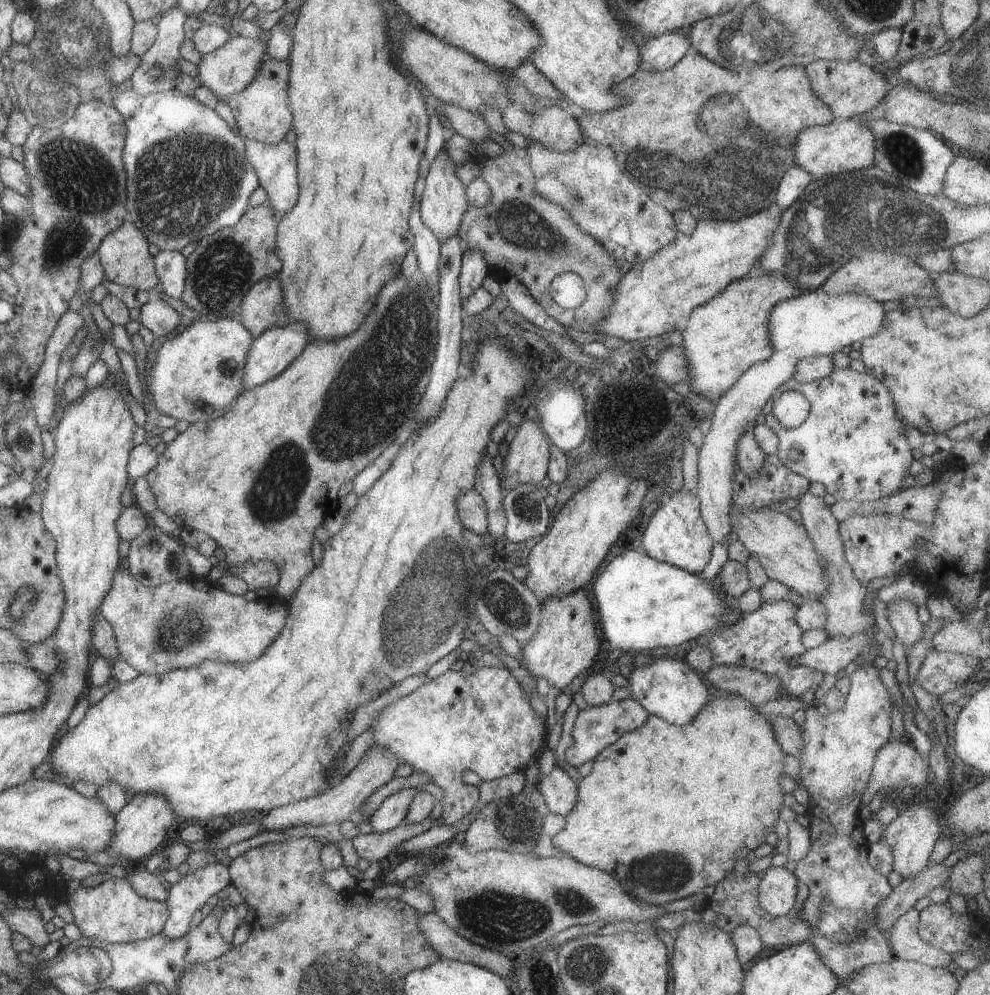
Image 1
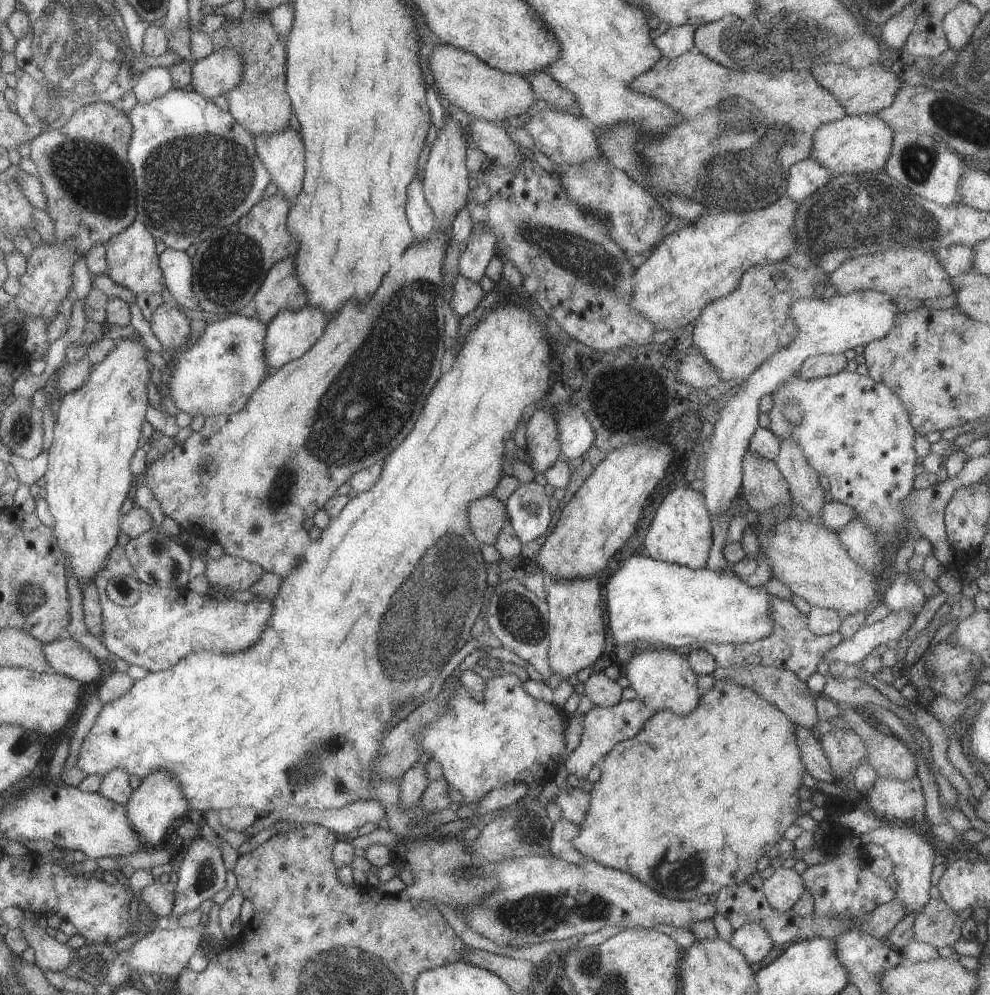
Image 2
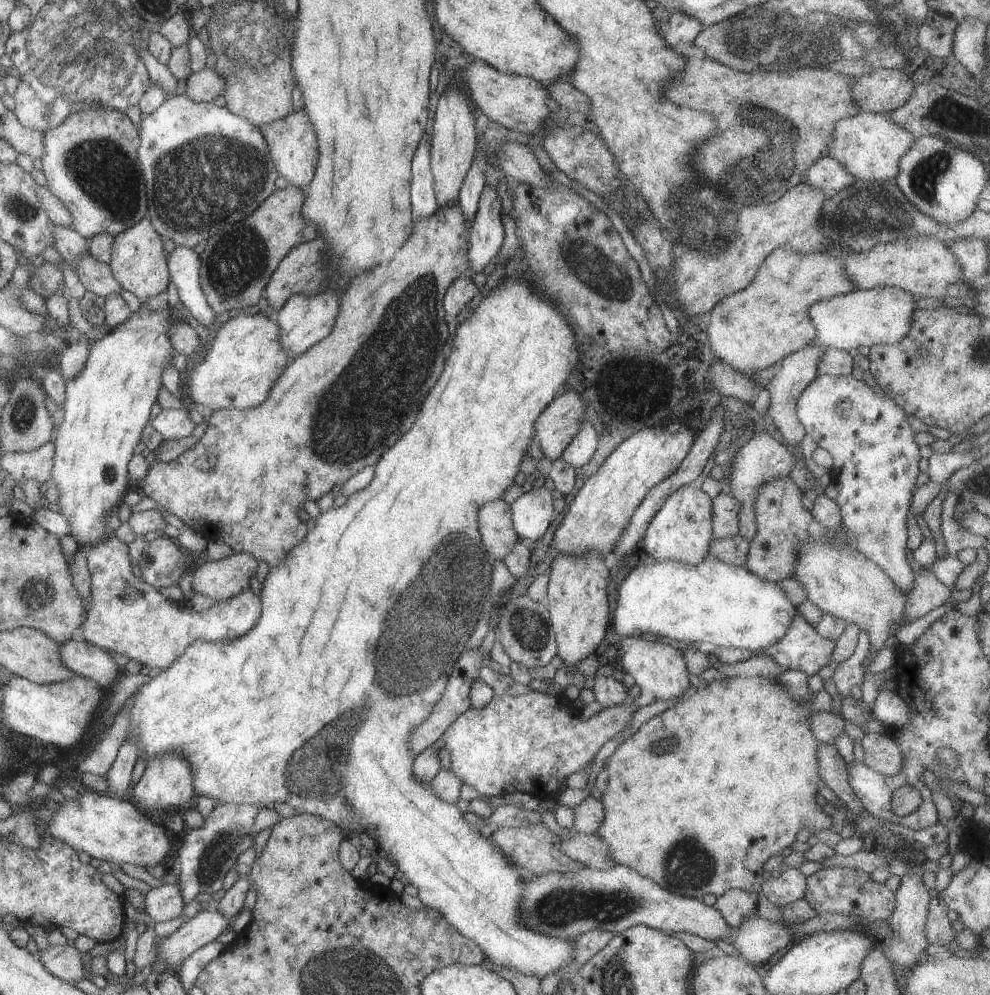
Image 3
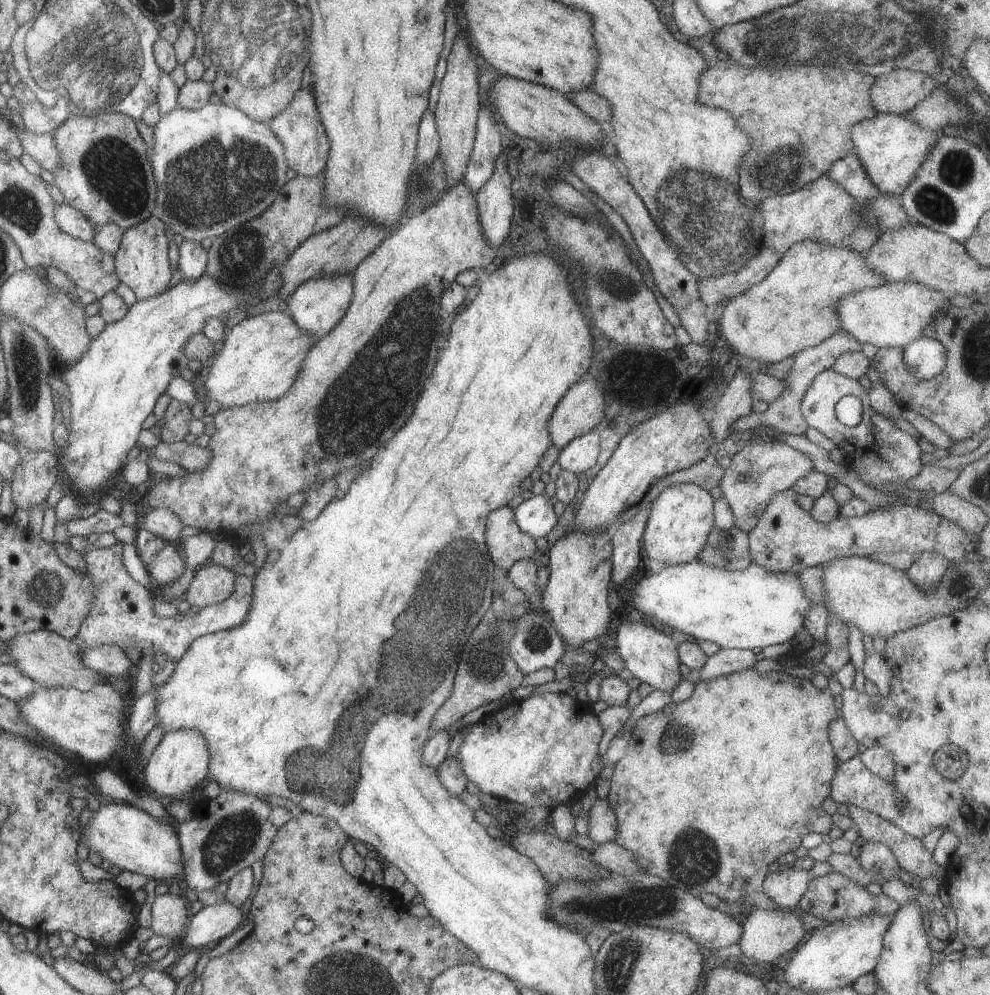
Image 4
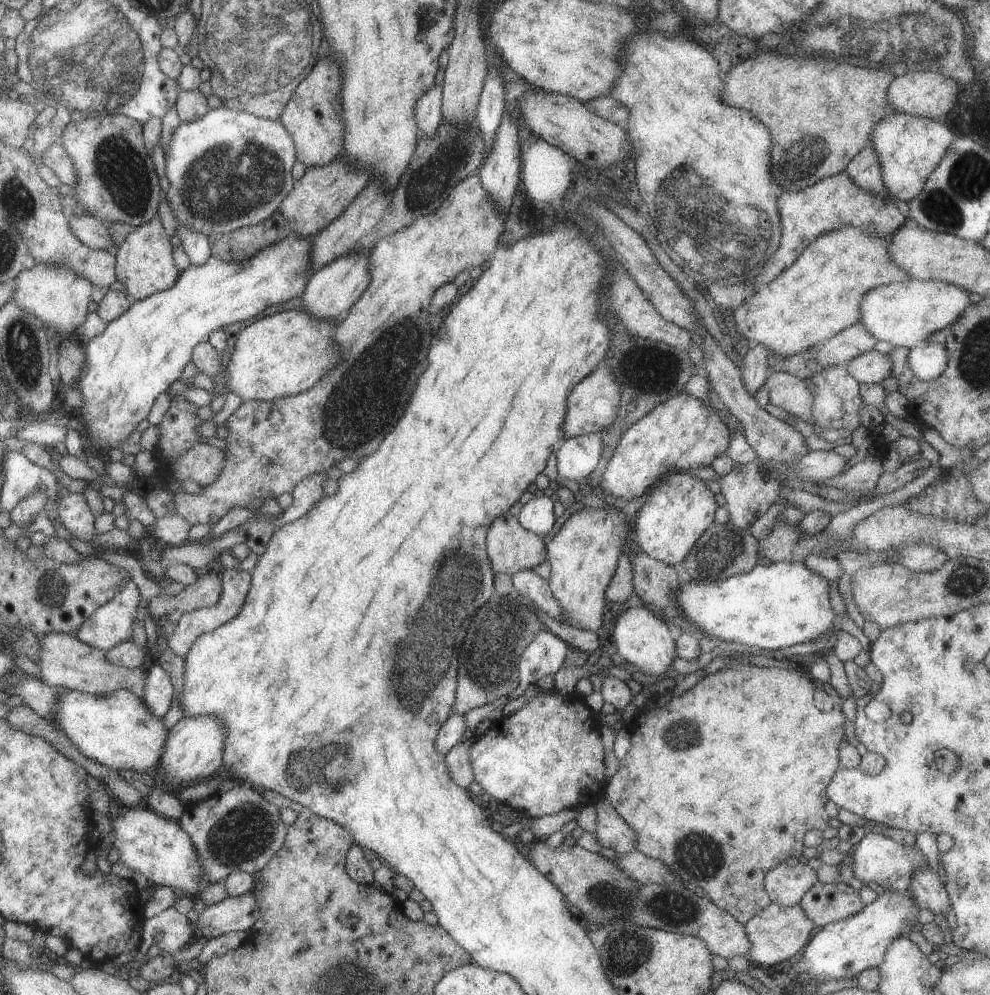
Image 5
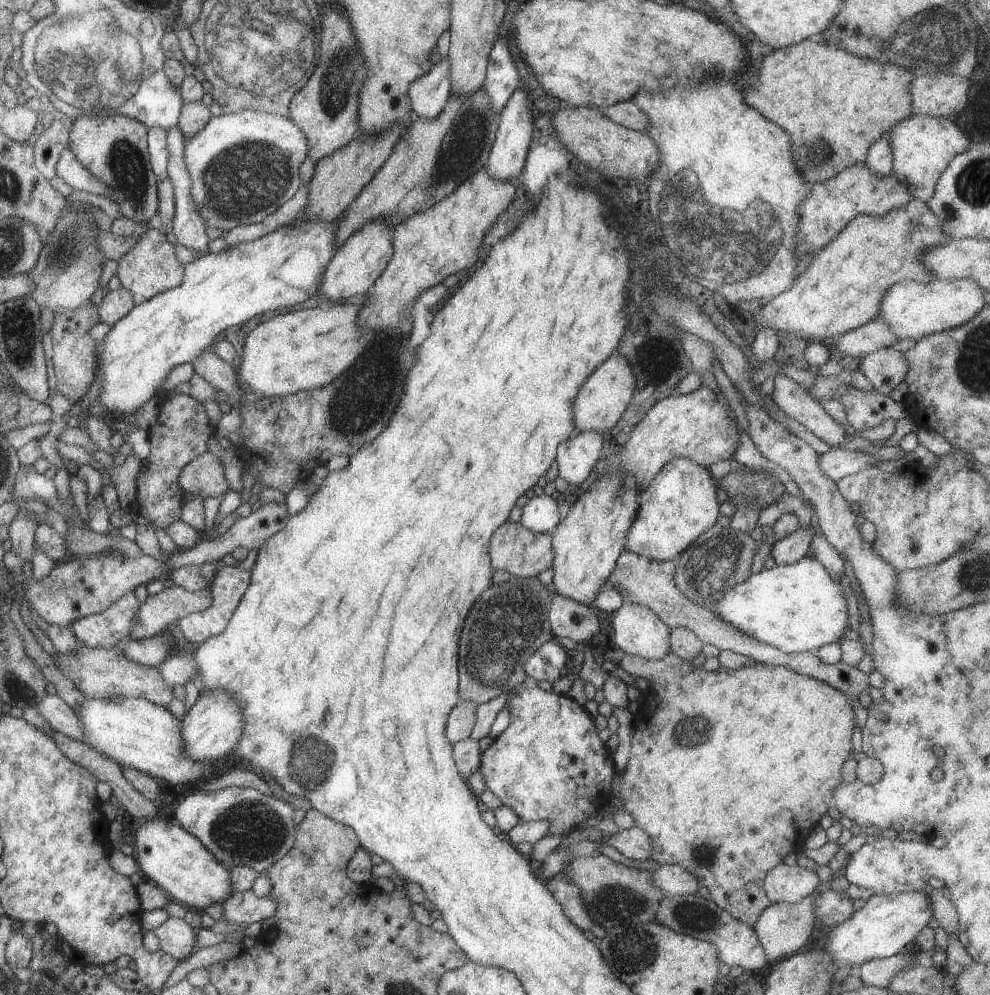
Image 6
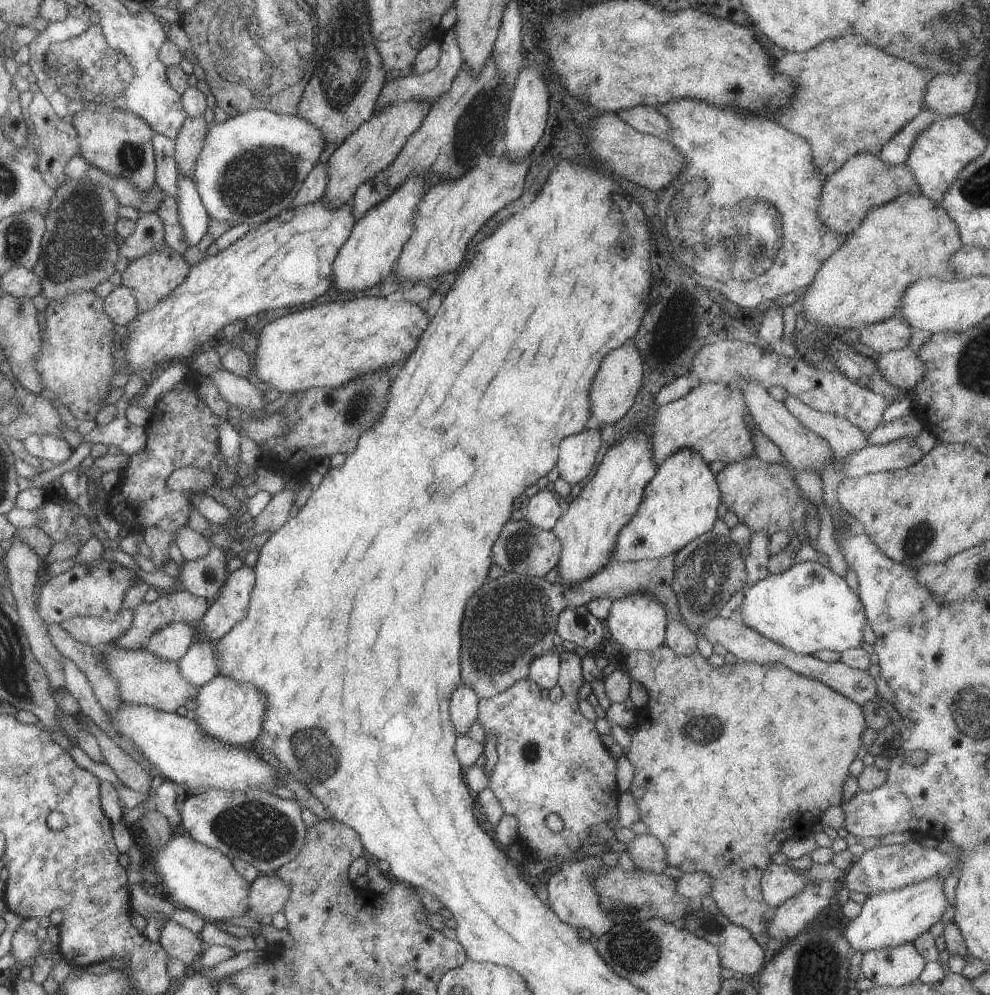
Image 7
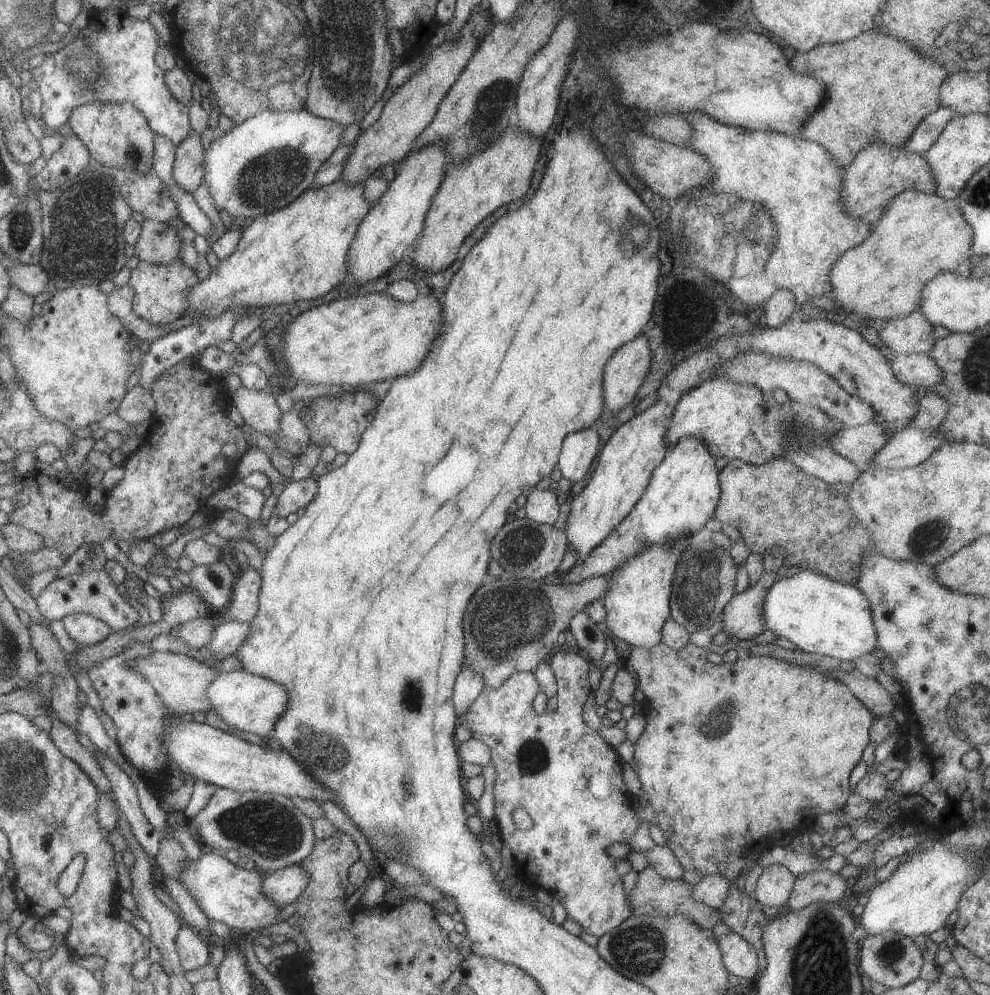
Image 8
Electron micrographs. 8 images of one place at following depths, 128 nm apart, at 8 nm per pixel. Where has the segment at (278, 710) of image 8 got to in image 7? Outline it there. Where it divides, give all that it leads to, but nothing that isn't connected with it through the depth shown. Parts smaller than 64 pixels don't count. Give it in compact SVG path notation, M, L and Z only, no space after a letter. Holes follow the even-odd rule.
M218 674L199 687L195 699L198 701L195 721L200 724L204 734L239 748L258 738L268 708L266 708L266 696L254 684L238 682L224 674Z

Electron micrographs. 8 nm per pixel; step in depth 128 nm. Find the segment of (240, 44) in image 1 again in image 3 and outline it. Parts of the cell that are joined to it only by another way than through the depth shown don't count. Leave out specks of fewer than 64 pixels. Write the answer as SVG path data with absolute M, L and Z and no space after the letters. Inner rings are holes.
M204 67L200 72L190 73L186 80L186 92L194 102L212 103L216 96L223 94L226 79L219 70Z

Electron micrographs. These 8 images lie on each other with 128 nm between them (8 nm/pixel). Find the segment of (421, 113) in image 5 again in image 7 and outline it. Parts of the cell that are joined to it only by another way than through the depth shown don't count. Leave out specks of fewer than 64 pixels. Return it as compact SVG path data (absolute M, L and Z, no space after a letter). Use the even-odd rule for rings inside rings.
M456 26L450 28L450 30L444 30L438 41L441 44L441 56L438 65L430 72L424 72L424 74L418 74L418 76L412 74L412 76L408 75L387 81L379 94L379 100L376 101L375 112L380 112L386 105L394 101L428 100L428 102L434 103L440 96L444 96L444 92L449 90L454 77L460 72L460 68L465 62L463 61L458 40L456 40Z

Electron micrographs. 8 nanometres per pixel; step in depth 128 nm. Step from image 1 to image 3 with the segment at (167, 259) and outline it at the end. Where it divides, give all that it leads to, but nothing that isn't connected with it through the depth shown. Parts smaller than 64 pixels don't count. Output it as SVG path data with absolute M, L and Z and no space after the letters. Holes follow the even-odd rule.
M177 245L167 258L170 280L174 282L182 304L208 330L220 316L208 304L201 287L200 256L194 248Z

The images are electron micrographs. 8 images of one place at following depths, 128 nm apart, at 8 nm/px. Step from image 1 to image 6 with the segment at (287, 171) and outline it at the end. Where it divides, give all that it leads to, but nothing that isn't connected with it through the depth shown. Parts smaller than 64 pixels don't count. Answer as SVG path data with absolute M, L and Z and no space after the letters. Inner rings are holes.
M330 2L326 4L322 16L324 30L318 66L306 86L292 97L288 116L304 132L308 140L308 156L317 161L361 136L358 88L362 86L362 80L366 76L364 60L350 32L348 18Z

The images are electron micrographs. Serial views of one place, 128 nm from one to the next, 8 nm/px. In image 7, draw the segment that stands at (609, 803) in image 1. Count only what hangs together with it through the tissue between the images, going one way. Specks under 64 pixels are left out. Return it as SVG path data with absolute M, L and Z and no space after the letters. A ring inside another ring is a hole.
M668 645L660 646L656 650L629 651L627 656L628 672L631 678L640 682L650 696L648 712L650 720L642 722L640 728L631 736L626 756L635 769L635 777L629 789L636 799L640 813L640 821L648 826L649 834L660 840L666 852L666 862L670 866L680 868L684 873L705 872L712 878L712 892L710 895L717 903L721 913L736 926L746 928L754 940L760 943L762 950L768 949L770 934L768 925L774 918L774 907L770 906L763 897L761 889L762 874L766 870L774 854L781 851L785 840L794 837L800 822L800 812L826 812L830 806L843 803L843 786L850 776L850 764L856 759L862 748L862 736L867 727L864 721L864 711L859 704L850 700L844 694L836 692L834 688L808 678L797 672L792 672L787 666L780 663L756 664L738 660L735 664L724 663L713 667L699 650L694 650L690 656L678 656Z

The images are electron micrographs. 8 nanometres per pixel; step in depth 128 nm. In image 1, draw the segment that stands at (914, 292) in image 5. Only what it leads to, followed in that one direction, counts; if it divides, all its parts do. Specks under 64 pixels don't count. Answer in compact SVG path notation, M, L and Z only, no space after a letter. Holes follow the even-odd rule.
M822 288L813 289L808 294L782 300L768 314L768 334L772 340L773 353L768 360L751 366L734 386L716 400L711 429L705 435L699 452L699 484L695 490L700 499L701 513L709 534L716 542L726 544L733 539L733 528L730 520L730 505L733 488L732 476L736 472L738 440L744 432L753 430L762 408L780 384L790 380L796 372L796 364L810 356L828 355L842 351L844 346L861 342L864 338L876 336L888 313L883 303L860 294L830 296Z

